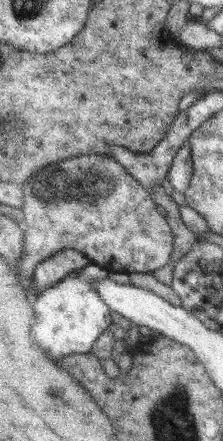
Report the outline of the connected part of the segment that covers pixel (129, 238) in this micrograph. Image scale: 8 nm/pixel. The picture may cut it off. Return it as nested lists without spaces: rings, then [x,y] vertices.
[[[86,154],[84,156],[68,158],[54,164],[49,164],[32,174],[21,189],[24,191],[24,206],[22,210],[24,213],[25,241],[24,256],[22,257],[19,270],[16,271],[16,274],[22,286],[27,290],[32,301],[36,300],[38,296],[38,292],[33,290],[33,272],[35,266],[60,250],[76,250],[84,254],[84,256],[87,256],[92,263],[96,263],[102,268],[108,269],[109,271],[122,271],[123,273],[152,273],[154,270],[158,270],[158,268],[164,266],[170,260],[175,238],[172,229],[167,222],[167,218],[164,218],[164,216],[162,216],[156,209],[157,202],[154,200],[154,197],[151,196],[140,182],[138,182],[136,178],[134,178],[114,157],[110,155]]]

